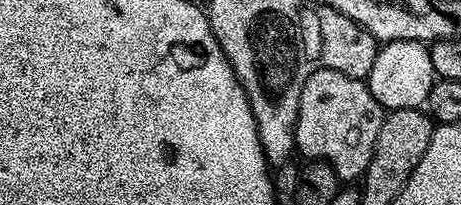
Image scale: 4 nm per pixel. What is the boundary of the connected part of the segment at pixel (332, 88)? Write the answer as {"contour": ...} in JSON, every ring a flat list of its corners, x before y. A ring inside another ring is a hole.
{"contour":[[319,69,307,77,299,97,299,113,293,136,297,142,296,150,305,154,309,161,326,163,337,174,338,180,360,180,364,176,367,165,371,165,371,157,375,153,375,141,379,141,379,129,383,118,383,109,375,97,371,97,368,82,364,79,347,77,347,73,339,73,331,69]]}

